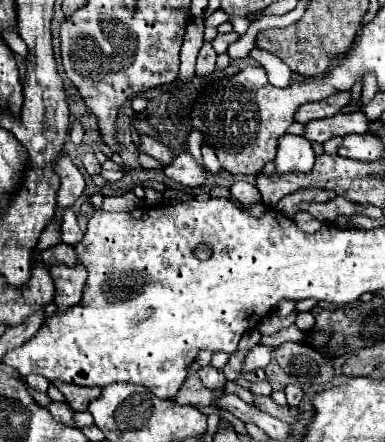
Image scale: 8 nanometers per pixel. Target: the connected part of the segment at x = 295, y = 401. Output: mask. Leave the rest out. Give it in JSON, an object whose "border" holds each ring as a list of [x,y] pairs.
{"border":[[[288,385],[284,389],[284,393],[288,397],[288,405],[292,405],[292,407],[298,407],[300,401],[302,401],[302,397],[304,397],[304,391],[300,387],[296,387],[296,385]]]}

